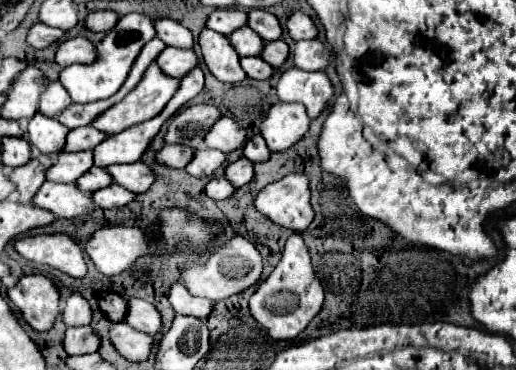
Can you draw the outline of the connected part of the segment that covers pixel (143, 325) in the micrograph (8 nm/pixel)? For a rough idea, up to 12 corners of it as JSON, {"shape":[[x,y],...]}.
{"shape":[[127,297],[123,321],[155,335],[161,331],[159,311],[143,299]]}

